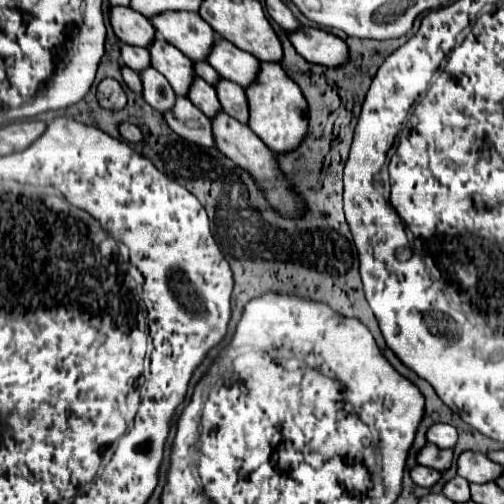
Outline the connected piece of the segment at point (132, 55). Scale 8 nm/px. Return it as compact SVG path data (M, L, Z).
M123 44L121 46L121 58L135 72L141 72L141 68L151 66L149 64L149 50L147 48L137 48L137 46Z

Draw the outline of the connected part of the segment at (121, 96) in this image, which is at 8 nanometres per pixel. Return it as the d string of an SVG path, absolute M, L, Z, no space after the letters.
M105 78L97 86L97 100L107 110L121 110L127 104L127 96L121 84L113 78Z

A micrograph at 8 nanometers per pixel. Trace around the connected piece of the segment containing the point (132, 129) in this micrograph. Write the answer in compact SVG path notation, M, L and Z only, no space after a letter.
M123 122L123 124L119 126L119 132L121 132L121 136L123 136L125 140L129 140L129 142L141 140L141 130L139 130L135 124L131 124L131 122Z

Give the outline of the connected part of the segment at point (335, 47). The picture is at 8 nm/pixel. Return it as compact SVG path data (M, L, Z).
M303 26L301 30L289 34L289 40L293 42L295 50L313 64L341 68L341 64L345 64L349 58L347 42L321 28Z

